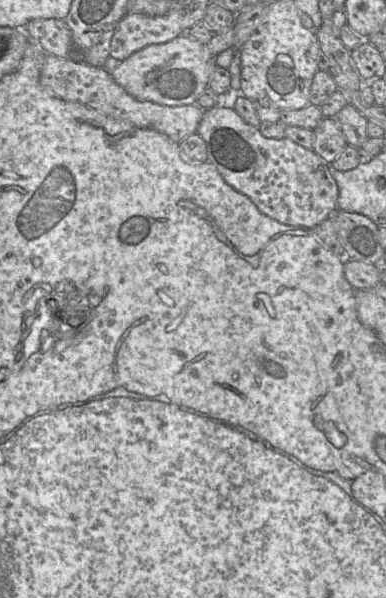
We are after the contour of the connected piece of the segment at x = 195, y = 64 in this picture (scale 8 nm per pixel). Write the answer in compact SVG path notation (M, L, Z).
M184 33L169 42L148 45L106 69L114 81L136 100L166 106L182 106L196 103L204 89L208 87L215 66L215 58L207 45Z

